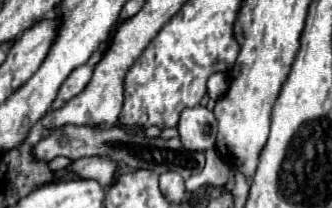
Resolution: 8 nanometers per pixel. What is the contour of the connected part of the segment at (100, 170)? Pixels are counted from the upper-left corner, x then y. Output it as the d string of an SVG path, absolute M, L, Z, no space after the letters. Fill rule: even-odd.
M77 158L67 166L67 170L81 178L93 178L103 186L109 186L115 174L115 162L109 162L107 158Z

